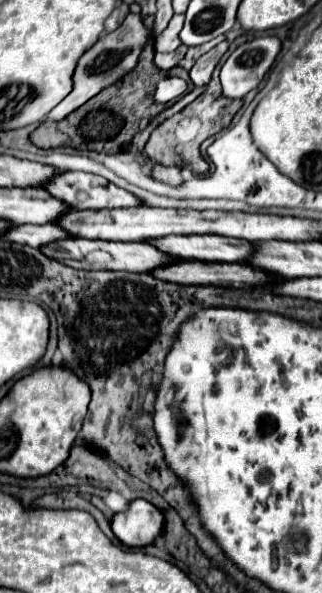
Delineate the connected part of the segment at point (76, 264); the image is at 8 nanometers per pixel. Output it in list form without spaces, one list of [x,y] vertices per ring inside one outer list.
[[[61,239],[61,243],[51,243],[51,247],[39,247],[43,255],[49,255],[49,259],[57,259],[73,269],[85,269],[85,271],[135,271],[135,273],[147,273],[155,267],[167,265],[171,261],[177,261],[175,257],[169,257],[149,243],[123,243],[123,241],[91,241],[91,239]]]

